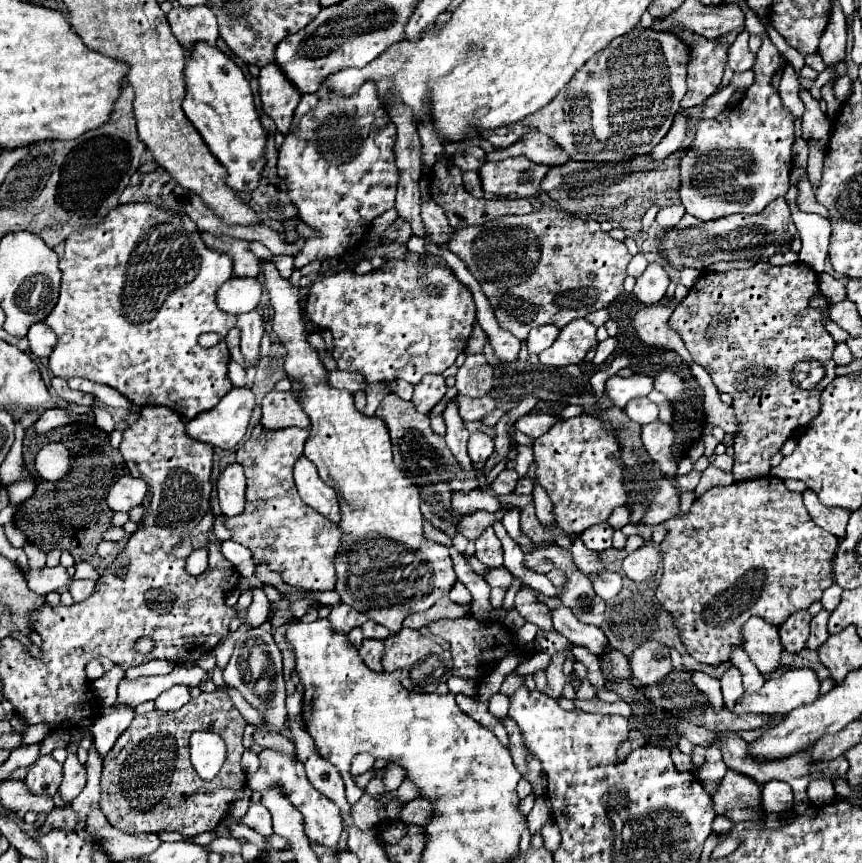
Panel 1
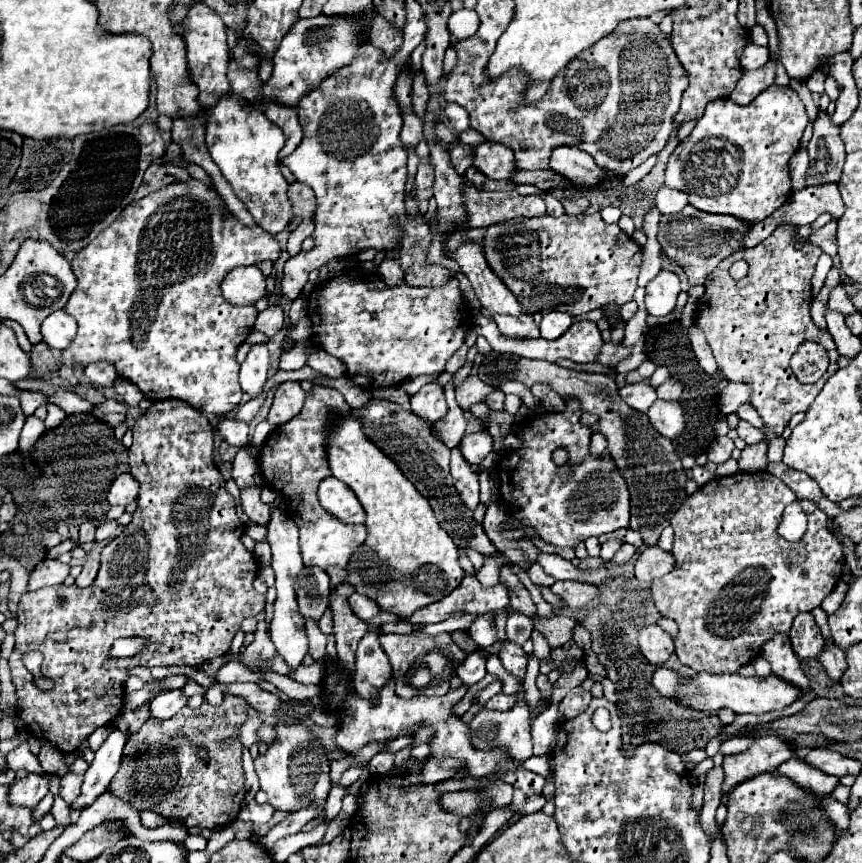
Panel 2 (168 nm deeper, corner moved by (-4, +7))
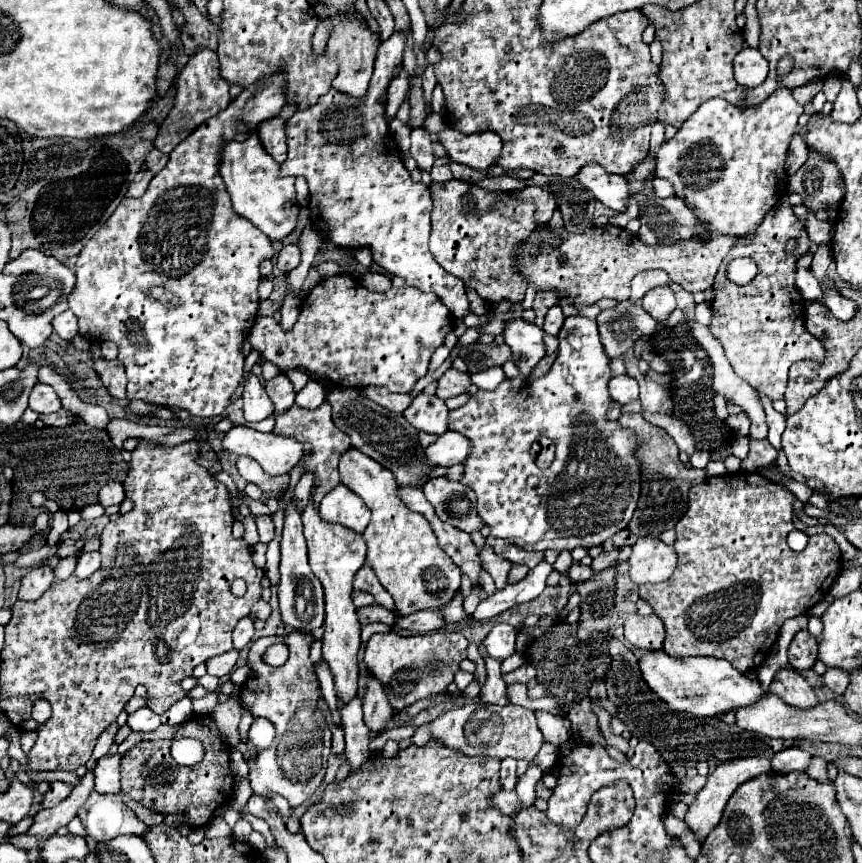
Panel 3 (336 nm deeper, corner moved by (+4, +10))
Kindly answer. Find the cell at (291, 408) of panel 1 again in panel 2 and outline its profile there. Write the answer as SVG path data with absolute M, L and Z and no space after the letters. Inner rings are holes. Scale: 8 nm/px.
M299 382L279 384L275 390L275 398L273 398L273 406L269 410L267 422L273 426L281 426L289 422L291 418L295 418L301 412L303 402L305 402L305 392Z

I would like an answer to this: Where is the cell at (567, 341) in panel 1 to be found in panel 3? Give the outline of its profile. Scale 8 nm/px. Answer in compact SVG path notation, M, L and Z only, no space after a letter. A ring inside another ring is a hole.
M581 315L577 317L567 317L559 335L559 351L557 351L557 359L551 367L551 371L541 377L541 379L530 380L525 386L519 388L519 391L513 391L511 389L510 379L507 378L499 389L495 391L477 391L473 397L469 397L467 405L465 407L459 407L455 411L449 411L449 429L451 431L459 431L461 435L465 435L473 449L471 449L471 455L467 457L465 461L465 475L461 479L463 485L471 487L475 491L475 497L477 497L477 513L479 517L491 527L491 535L493 537L501 537L525 551L545 551L545 549L555 549L555 551L563 551L563 549L569 549L573 551L575 547L595 547L595 545L601 545L605 539L609 539L611 535L615 535L617 531L625 529L635 507L637 507L637 499L639 499L639 461L633 457L633 451L637 447L635 443L635 435L631 433L631 429L621 429L617 423L609 423L605 419L605 413L607 413L607 405L611 401L609 397L609 391L607 391L607 381L609 381L609 355L603 351L603 345L599 341L599 333L597 333L597 323L591 321L591 319L585 319ZM539 437L549 437L553 439L557 451L555 451L555 459L553 463L547 467L547 469L539 469L535 465L535 461L531 459L529 455L529 447L533 441L537 441Z

